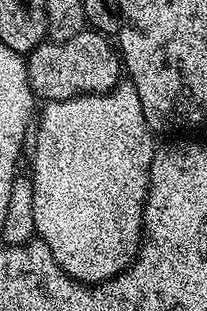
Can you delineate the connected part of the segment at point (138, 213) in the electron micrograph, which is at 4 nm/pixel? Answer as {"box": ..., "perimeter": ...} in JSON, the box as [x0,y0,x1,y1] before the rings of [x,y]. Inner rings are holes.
{"box":[30,82,154,285],"perimeter":[[[121,82],[110,92],[99,92],[96,96],[75,96],[69,100],[53,100],[45,103],[43,108],[34,128],[36,149],[32,152],[30,173],[34,190],[36,236],[46,242],[46,246],[50,246],[50,254],[54,254],[54,262],[58,262],[61,270],[80,283],[93,285],[113,280],[118,273],[125,272],[130,267],[140,249],[144,227],[144,199],[148,197],[154,133],[142,114],[138,90],[130,82]],[[90,116],[94,120],[94,128],[84,124],[82,130],[80,124],[80,128],[74,126],[74,132],[68,128],[68,124],[64,126],[66,120],[80,118],[82,122],[82,118],[90,120]]]}

